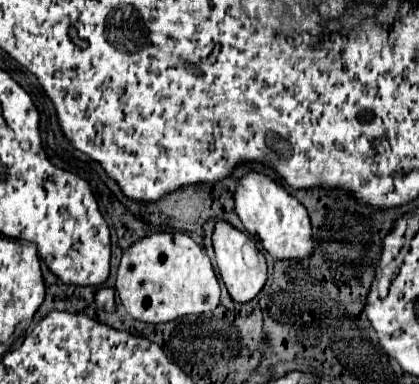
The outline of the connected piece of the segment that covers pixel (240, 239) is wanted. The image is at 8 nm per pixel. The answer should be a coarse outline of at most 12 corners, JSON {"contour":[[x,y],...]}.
{"contour":[[224,219],[212,233],[216,265],[230,297],[246,303],[266,281],[266,261],[248,267],[250,239]]}

